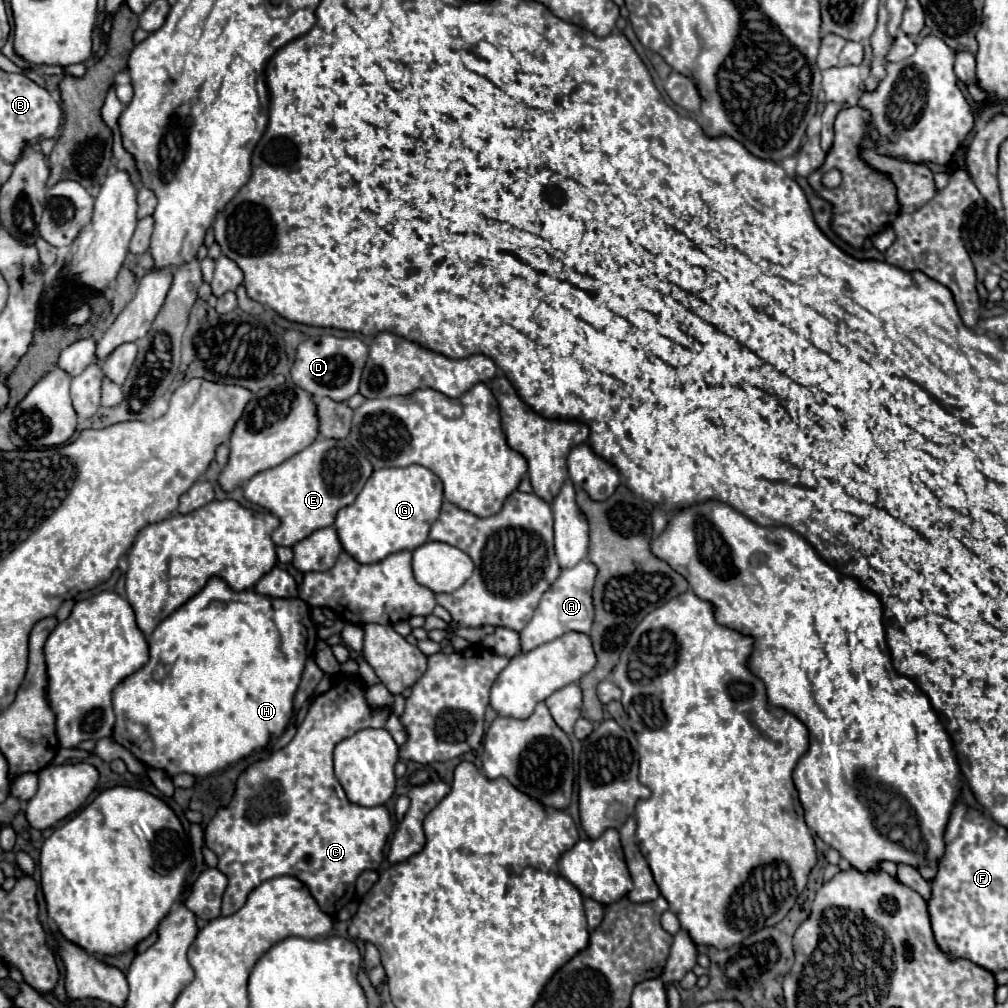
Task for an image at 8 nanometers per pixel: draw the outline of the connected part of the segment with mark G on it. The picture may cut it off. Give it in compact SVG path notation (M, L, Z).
M420 466L406 468L382 468L374 470L358 494L356 502L342 508L336 516L336 532L344 552L362 564L384 560L388 554L402 550L416 550L428 540L430 526L436 522L442 506L442 482L440 478Z

